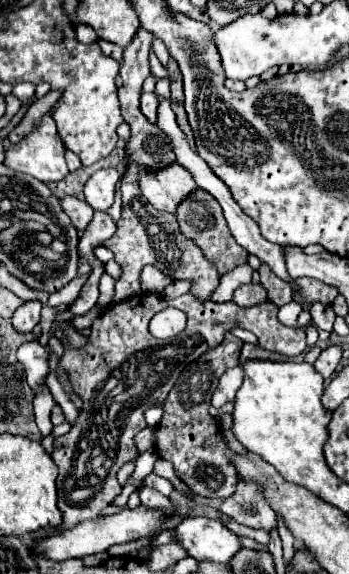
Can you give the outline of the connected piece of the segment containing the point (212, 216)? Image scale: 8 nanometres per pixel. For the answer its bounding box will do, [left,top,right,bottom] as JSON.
[176,189,248,275]

